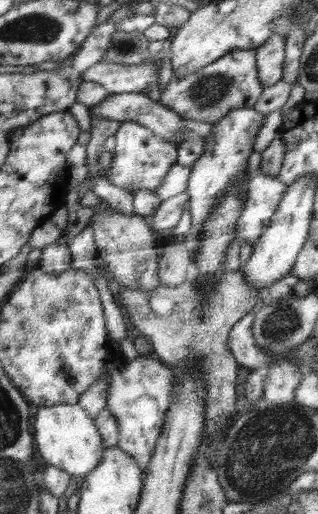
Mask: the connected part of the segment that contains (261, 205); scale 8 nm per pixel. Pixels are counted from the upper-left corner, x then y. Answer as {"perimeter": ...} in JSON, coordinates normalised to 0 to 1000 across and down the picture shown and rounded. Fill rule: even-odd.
{"perimeter":[[[808,337],[780,352],[774,393],[742,430],[742,467],[799,473],[830,451],[906,360],[874,342]]]}

